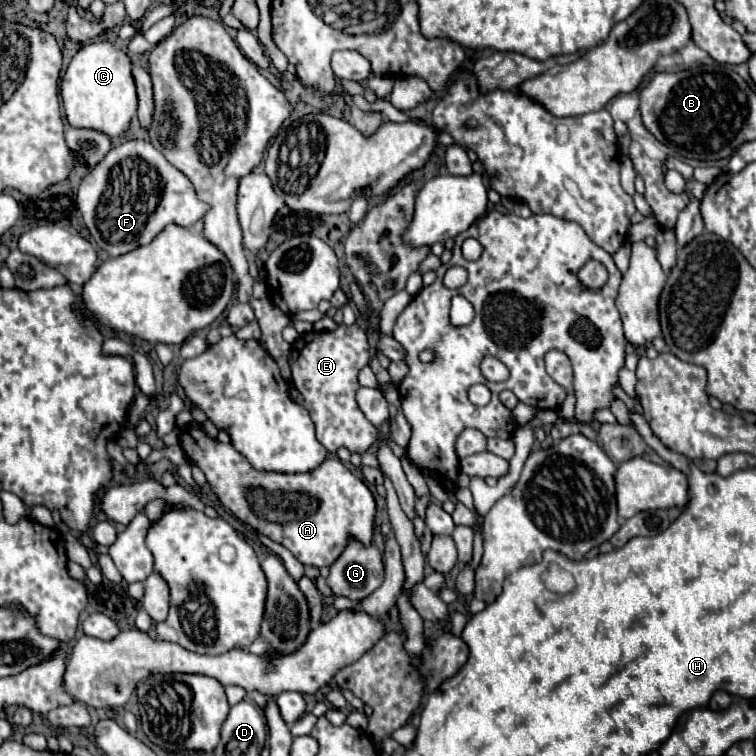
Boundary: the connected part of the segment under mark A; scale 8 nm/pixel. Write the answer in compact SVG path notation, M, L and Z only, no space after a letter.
M202 427L182 429L180 445L188 459L200 465L224 507L228 507L240 521L288 547L300 563L314 565L318 569L330 567L330 563L348 547L350 539L360 541L364 547L372 545L376 517L374 495L362 479L352 475L352 471L340 463L340 459L328 457L322 465L308 473L286 475L256 471L232 445L208 439Z

